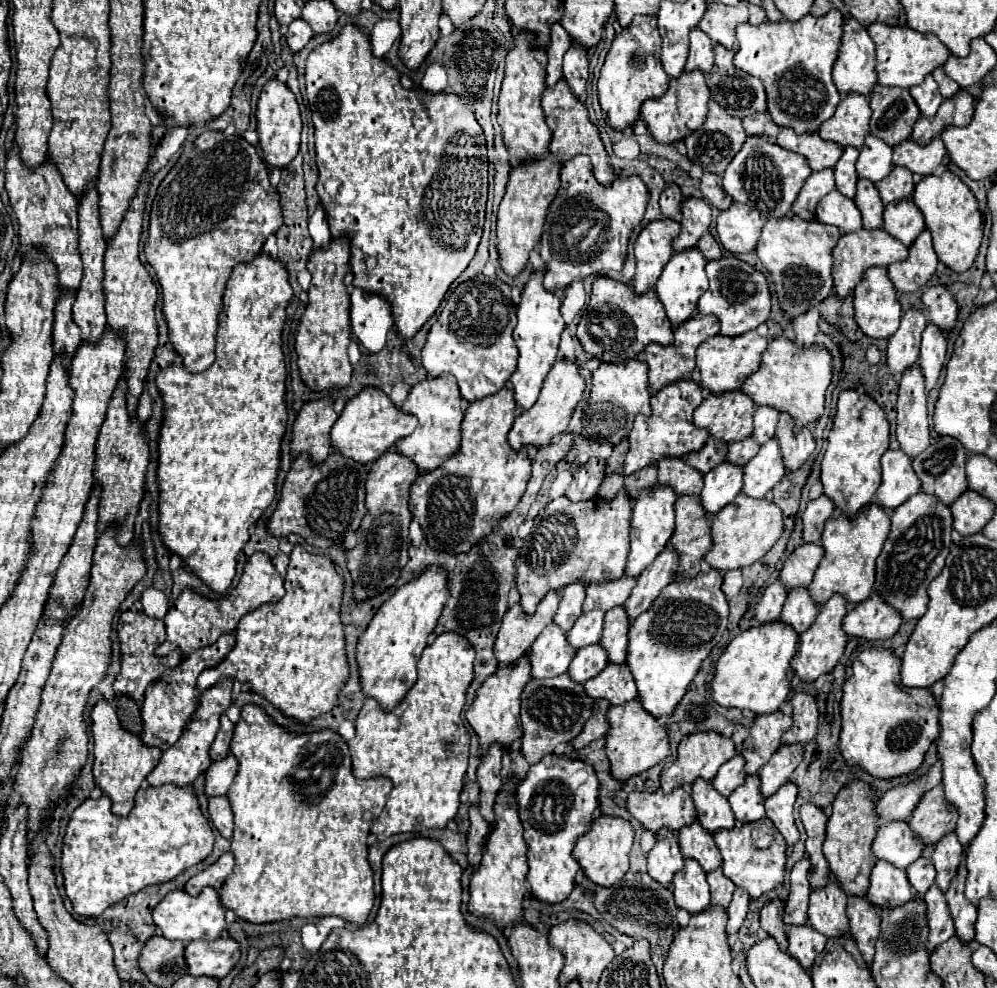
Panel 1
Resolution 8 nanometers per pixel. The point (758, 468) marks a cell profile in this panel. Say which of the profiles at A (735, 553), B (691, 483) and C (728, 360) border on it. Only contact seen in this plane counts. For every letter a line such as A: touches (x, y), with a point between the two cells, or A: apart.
A: touches (753, 498)
B: apart
C: apart

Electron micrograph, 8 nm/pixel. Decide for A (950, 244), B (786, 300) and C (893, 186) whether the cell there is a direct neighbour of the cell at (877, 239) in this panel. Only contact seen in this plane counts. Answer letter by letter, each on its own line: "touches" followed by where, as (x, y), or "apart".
A: apart
B: touches (832, 264)
C: apart

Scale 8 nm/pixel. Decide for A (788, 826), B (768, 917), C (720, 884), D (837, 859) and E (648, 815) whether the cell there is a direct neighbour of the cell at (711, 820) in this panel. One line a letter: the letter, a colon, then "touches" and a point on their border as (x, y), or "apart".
A: apart
B: apart
C: apart
D: apart
E: touches (693, 804)

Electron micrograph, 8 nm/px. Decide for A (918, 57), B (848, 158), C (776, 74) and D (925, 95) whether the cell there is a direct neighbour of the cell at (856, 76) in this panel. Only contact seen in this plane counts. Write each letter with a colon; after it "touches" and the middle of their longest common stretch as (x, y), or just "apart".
A: touches (875, 54)
B: apart
C: touches (835, 62)
D: apart

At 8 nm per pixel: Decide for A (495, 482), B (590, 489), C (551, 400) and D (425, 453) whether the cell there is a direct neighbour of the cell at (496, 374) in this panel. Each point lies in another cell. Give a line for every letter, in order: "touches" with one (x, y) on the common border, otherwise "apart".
A: touches (487, 396)
B: apart
C: apart
D: touches (454, 382)

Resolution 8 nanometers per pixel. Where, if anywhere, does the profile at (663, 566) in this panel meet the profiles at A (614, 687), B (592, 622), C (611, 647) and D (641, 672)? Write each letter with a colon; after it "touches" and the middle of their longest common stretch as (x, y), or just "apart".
A: apart
B: apart
C: touches (626, 614)
D: touches (654, 601)

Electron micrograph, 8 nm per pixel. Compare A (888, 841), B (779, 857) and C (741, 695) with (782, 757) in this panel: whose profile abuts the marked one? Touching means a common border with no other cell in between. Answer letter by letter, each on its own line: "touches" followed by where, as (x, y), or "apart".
A: apart
B: apart
C: apart

